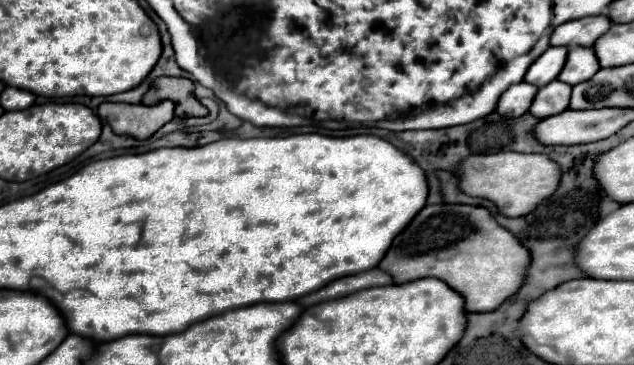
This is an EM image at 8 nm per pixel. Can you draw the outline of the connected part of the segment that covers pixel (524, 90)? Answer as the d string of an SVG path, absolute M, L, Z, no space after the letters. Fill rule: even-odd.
M517 83L517 85L511 85L497 101L497 107L495 111L501 115L501 117L521 117L523 113L527 113L529 105L533 103L533 97L537 93L537 87L535 85L529 85L529 83Z

